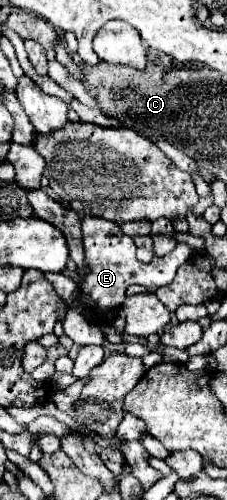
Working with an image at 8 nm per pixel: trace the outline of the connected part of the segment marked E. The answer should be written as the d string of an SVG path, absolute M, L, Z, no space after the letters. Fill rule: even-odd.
M85 217L83 219L83 247L85 247L85 269L77 269L79 279L75 281L79 291L85 293L93 303L95 311L101 317L111 315L121 307L125 299L125 291L129 285L143 285L147 291L155 291L173 281L177 269L189 259L189 245L177 243L177 247L165 257L153 257L151 263L141 263L135 257L135 243L131 237L123 235L119 225L101 217Z

